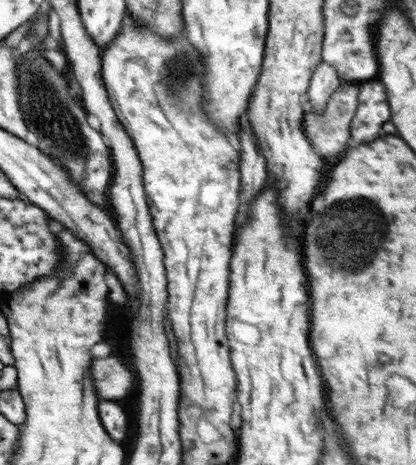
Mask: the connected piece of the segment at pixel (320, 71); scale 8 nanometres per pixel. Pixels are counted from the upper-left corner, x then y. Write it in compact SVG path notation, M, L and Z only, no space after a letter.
M321 60L321 63L316 67L315 73L312 75L310 86L307 90L309 107L313 108L318 114L322 114L331 94L341 83L336 69Z

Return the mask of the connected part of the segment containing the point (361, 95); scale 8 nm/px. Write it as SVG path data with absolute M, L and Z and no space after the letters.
M378 78L361 82L358 93L358 106L350 126L350 142L354 148L362 142L370 142L380 134L380 128L390 120L391 108L385 86Z

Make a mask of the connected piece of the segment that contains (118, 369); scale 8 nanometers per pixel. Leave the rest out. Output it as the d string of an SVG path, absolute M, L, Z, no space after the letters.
M117 354L94 360L92 377L98 394L104 400L123 402L136 393L138 379L130 370L128 362Z

